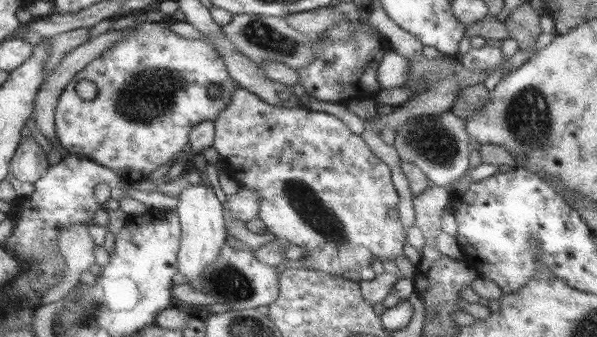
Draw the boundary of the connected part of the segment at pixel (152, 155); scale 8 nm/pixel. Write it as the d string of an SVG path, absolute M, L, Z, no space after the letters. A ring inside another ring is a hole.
M139 22L134 27L129 28L124 33L124 37L120 41L116 41L110 49L106 49L100 57L89 62L75 77L64 87L62 94L58 97L54 112L55 135L59 143L69 152L69 154L77 154L92 160L96 165L103 166L115 172L127 184L134 181L142 181L150 172L154 172L158 166L166 164L168 160L172 160L184 146L188 143L188 135L190 129L196 124L210 120L214 121L224 108L228 107L232 98L232 93L239 87L239 84L230 78L226 65L222 57L218 56L218 52L212 48L206 41L186 40L170 33L161 22ZM209 84L218 85L221 90L218 98L208 98L205 93Z

